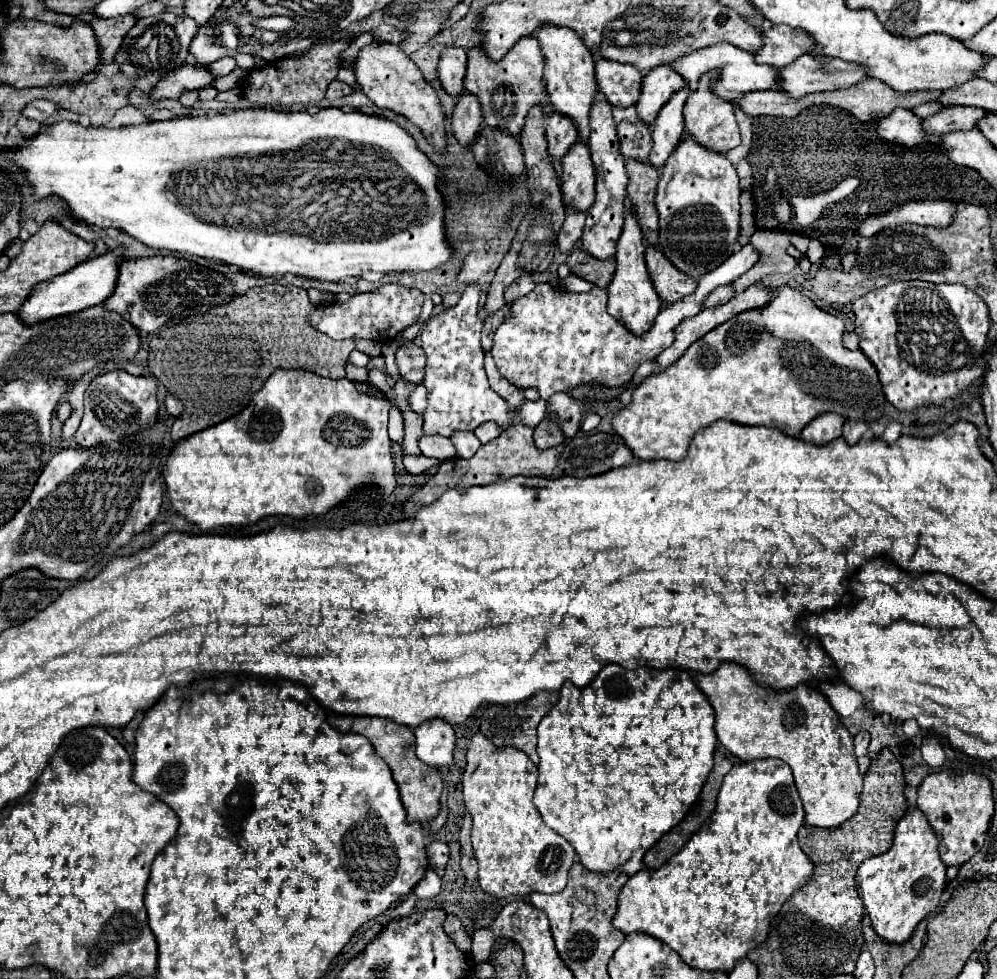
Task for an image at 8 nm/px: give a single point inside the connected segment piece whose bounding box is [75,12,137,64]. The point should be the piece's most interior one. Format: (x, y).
(111, 31)

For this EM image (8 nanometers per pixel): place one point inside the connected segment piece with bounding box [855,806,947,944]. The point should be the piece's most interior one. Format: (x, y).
(899, 888)

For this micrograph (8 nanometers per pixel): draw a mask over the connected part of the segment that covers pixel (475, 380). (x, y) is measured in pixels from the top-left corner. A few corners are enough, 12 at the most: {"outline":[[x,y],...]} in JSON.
{"outline":[[479,288],[421,330],[425,434],[481,422],[537,426],[547,402],[513,412],[483,368]]}

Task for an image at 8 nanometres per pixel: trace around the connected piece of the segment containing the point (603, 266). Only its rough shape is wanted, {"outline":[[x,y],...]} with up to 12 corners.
{"outline":[[579,248],[567,256],[575,276],[607,288],[615,258],[599,260]]}

